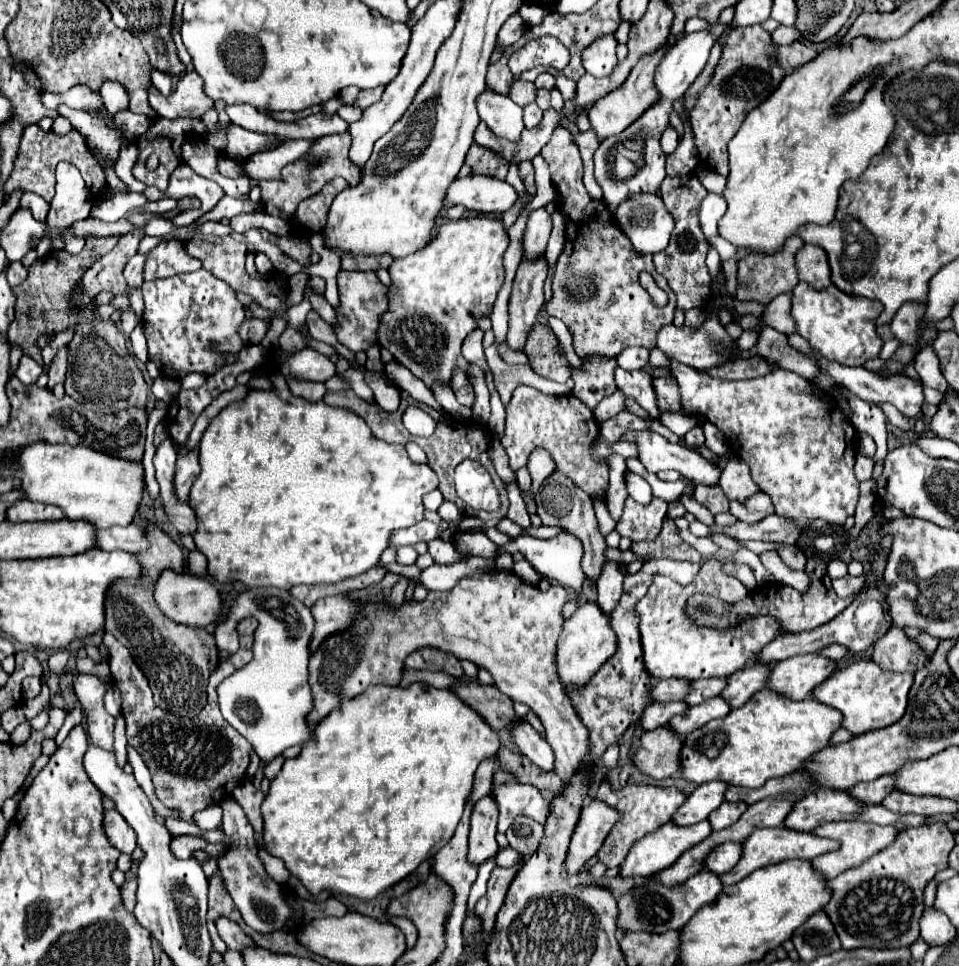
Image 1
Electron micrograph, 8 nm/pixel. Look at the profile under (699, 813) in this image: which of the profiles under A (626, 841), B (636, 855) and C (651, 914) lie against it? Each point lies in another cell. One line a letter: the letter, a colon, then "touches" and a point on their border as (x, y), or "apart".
A: touches (678, 808)
B: touches (687, 825)
C: apart

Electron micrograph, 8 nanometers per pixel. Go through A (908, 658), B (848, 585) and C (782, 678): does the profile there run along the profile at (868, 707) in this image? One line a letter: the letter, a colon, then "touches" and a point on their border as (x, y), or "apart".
A: touches (888, 670)
B: apart
C: touches (822, 681)

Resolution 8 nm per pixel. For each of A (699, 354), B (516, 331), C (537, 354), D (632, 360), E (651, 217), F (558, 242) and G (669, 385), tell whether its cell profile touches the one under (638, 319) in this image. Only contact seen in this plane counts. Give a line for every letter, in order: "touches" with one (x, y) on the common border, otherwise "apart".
A: touches (657, 330)
B: touches (539, 310)
C: touches (543, 324)
D: touches (631, 346)
E: touches (628, 237)
F: touches (559, 254)
G: apart

